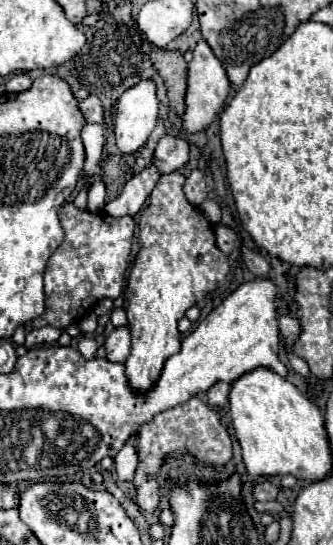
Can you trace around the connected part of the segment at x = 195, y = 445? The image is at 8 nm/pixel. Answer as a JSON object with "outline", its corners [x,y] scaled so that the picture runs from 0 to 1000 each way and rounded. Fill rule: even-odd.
{"outline":[[[574,728],[562,739],[532,743],[495,758],[477,758],[453,776],[435,776],[411,791],[417,817],[417,857],[399,879],[399,890],[411,894],[411,916],[435,941],[453,941],[477,927],[477,886],[471,868],[477,853],[508,835],[544,835],[544,831],[580,831],[592,842],[634,850],[646,857],[676,853],[694,842],[694,802],[682,794],[682,783],[670,780],[658,758],[616,743],[598,728]]]}

